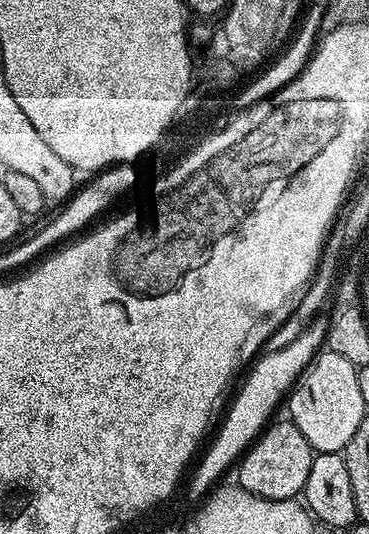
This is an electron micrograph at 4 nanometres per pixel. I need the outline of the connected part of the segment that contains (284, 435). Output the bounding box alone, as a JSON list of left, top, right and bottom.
[235,418,314,500]

